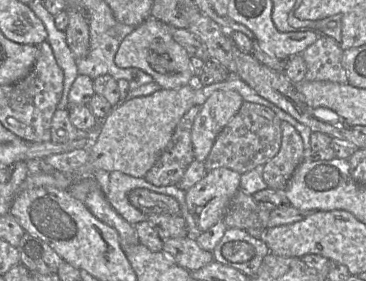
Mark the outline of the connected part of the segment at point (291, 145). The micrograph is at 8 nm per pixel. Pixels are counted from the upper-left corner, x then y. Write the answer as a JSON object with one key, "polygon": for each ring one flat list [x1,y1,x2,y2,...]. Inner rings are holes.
{"polygon":[[289,123,280,124,282,141,279,152,262,169,263,179,271,189,285,190,300,163,307,157,302,137]]}

